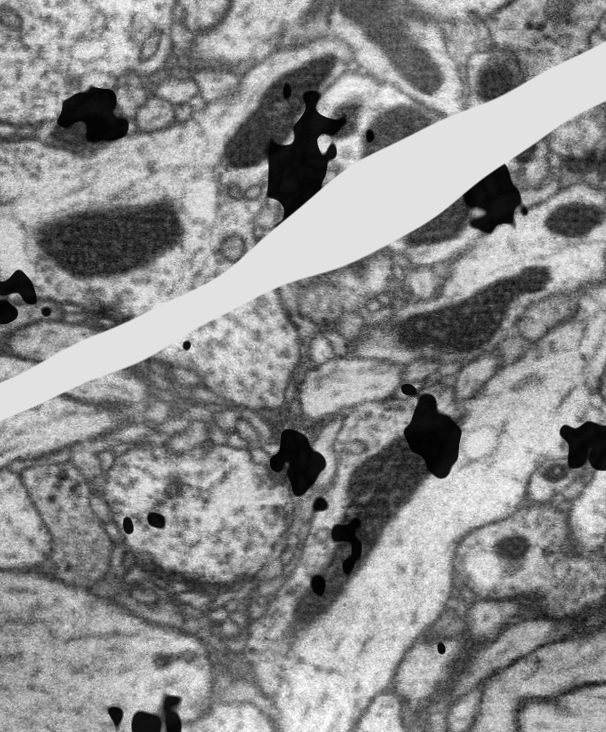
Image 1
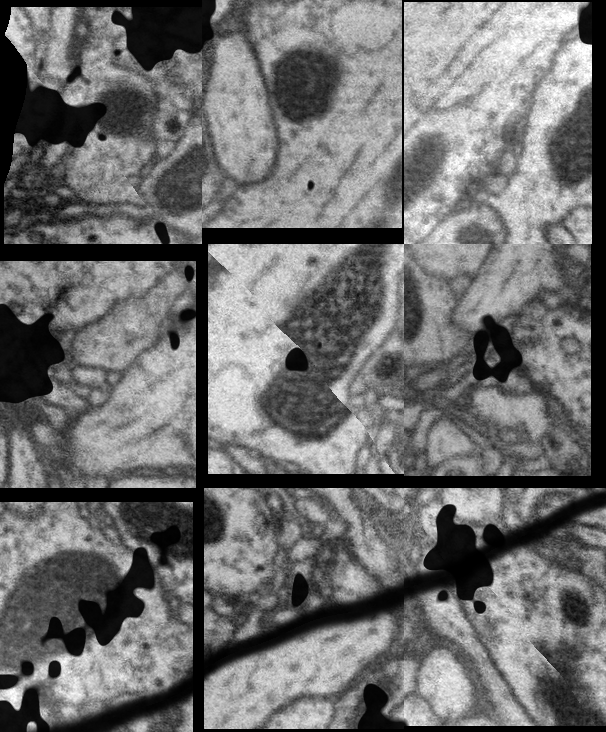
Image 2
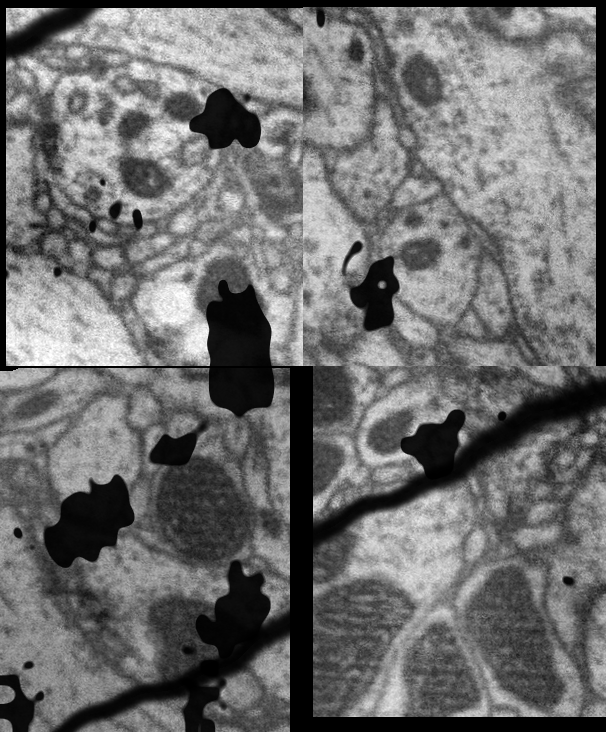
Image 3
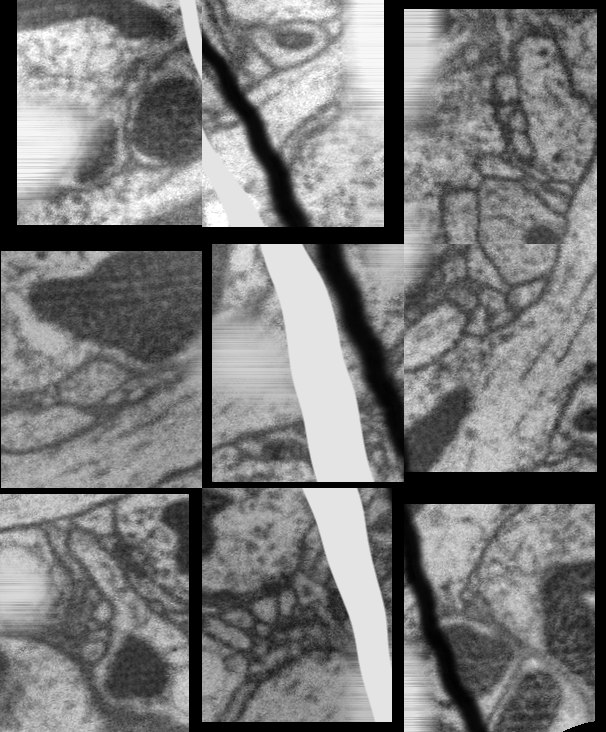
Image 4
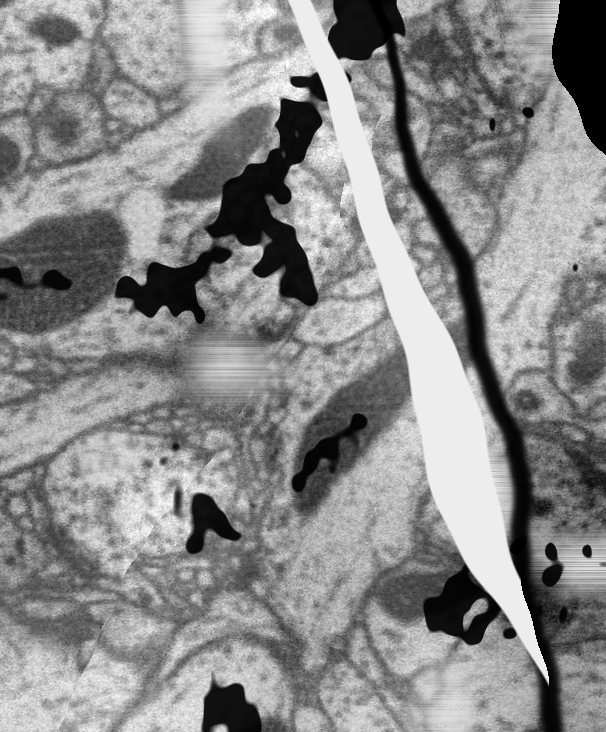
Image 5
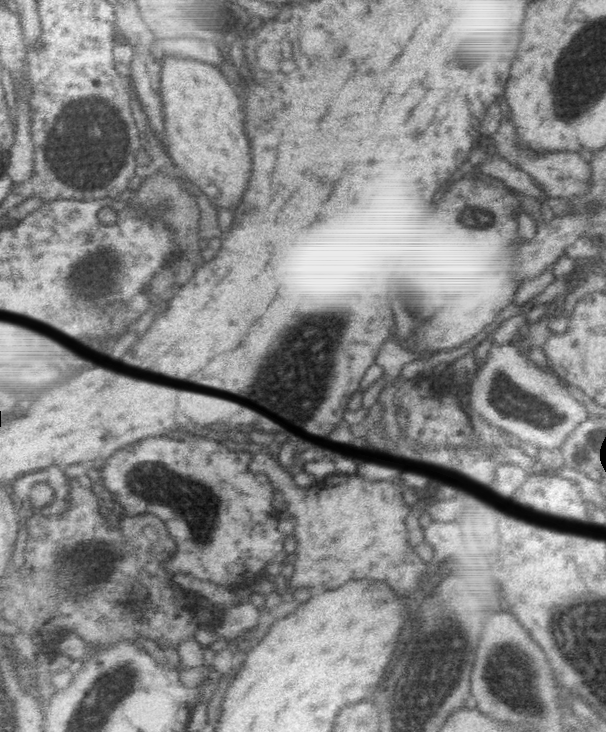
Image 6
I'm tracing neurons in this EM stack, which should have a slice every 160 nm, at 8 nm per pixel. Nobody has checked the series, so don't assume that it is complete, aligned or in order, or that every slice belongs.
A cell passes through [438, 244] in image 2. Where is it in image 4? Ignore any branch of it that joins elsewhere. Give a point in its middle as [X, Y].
[521, 234]

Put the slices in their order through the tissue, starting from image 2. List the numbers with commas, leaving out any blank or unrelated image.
2, 6, 3, 4, 5, 1

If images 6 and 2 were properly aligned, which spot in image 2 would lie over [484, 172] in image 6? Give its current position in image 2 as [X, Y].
[498, 195]

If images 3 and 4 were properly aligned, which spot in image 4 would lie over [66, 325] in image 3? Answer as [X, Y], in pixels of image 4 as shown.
[305, 693]

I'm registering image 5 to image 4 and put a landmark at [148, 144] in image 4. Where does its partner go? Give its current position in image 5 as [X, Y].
[36, 145]

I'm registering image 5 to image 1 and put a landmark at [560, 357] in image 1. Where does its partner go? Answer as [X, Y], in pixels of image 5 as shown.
[499, 290]

